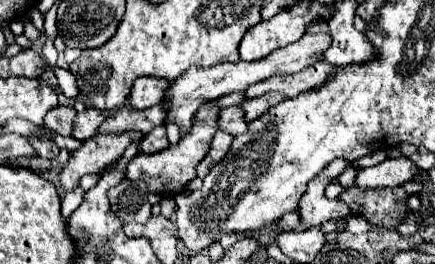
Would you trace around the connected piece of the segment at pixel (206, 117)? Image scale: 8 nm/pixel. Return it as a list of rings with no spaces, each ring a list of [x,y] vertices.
[[[216,101],[204,103],[202,111],[198,111],[198,115],[194,117],[194,131],[190,131],[190,135],[184,135],[178,145],[170,145],[158,155],[138,153],[130,161],[130,167],[126,167],[126,177],[132,181],[142,179],[148,185],[150,193],[158,193],[162,197],[176,197],[178,193],[182,193],[182,189],[196,177],[198,161],[202,161],[210,149],[214,133],[218,131],[218,115],[220,115],[220,109]]]

